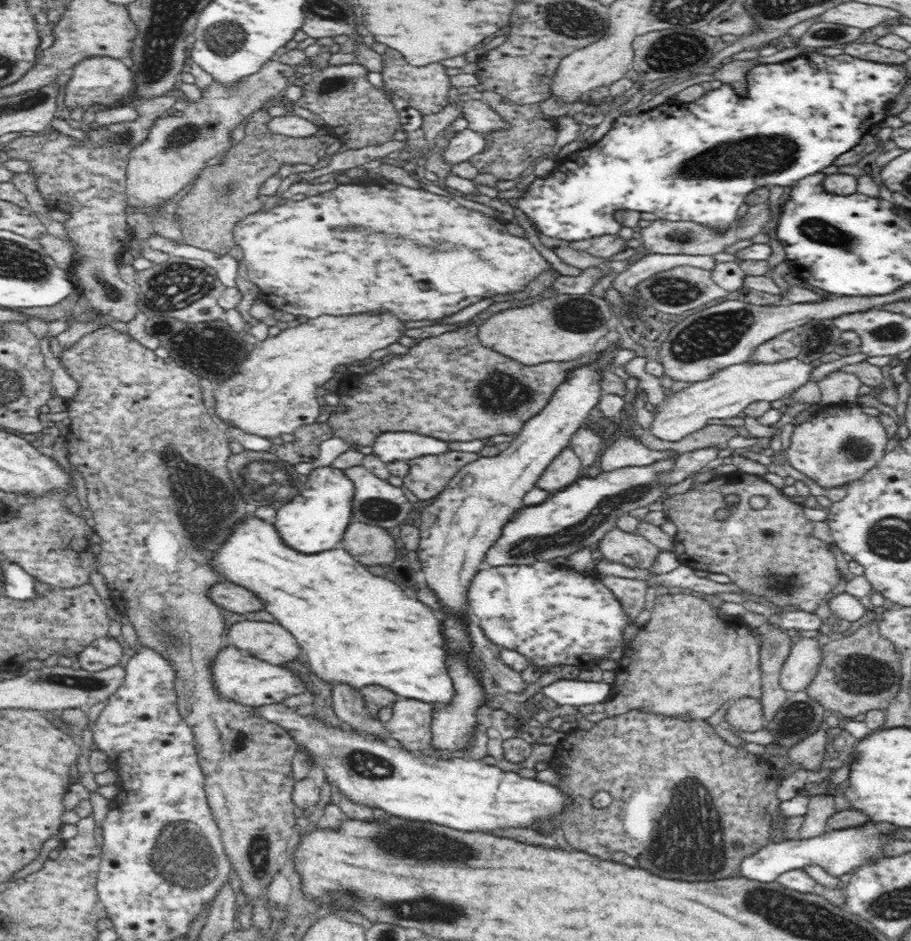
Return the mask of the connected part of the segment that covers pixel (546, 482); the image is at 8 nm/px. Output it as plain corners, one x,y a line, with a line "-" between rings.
568,446
548,465
536,487
550,492
565,489
581,478
580,468
581,461

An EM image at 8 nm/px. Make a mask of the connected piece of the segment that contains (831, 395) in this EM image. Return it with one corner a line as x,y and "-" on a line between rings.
841,369
830,372
817,383
821,390
820,406
841,403
854,405
859,396
858,389
862,386
857,376

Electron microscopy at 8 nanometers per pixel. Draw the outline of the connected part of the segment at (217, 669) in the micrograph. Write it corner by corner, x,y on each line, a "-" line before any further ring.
235,646
220,648
215,654
214,662
211,663
211,673
214,677
216,692
224,700
253,708
279,703
288,696
306,691
304,683
290,669
260,660
248,651
240,650

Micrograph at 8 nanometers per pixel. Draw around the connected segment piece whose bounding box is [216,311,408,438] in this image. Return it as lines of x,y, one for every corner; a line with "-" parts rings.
378,314
362,315
320,315
315,319
308,319
297,327
288,327
277,336
266,338
256,350
251,350
244,362
238,366
239,373
230,380
220,384
220,392
216,394
216,416
232,426
242,428
244,432
272,438
280,434
292,434
298,426
312,424
318,414
318,400
316,388
332,378
337,370
343,370
350,362
357,362
370,357
372,352
380,348
388,348
391,344
399,342
405,336
406,320
400,320
396,315

